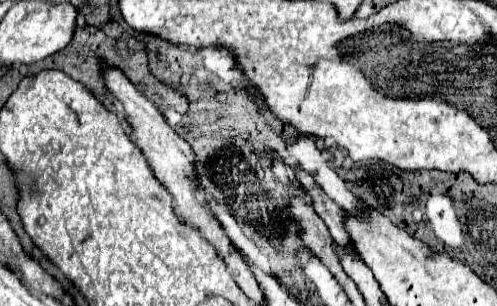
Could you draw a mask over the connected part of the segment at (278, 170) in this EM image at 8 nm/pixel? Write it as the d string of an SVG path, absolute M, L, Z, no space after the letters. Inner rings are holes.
M270 153L268 157L274 159L274 175L276 175L282 183L288 183L288 181L290 181L290 179L288 179L288 167L276 157L276 153Z

